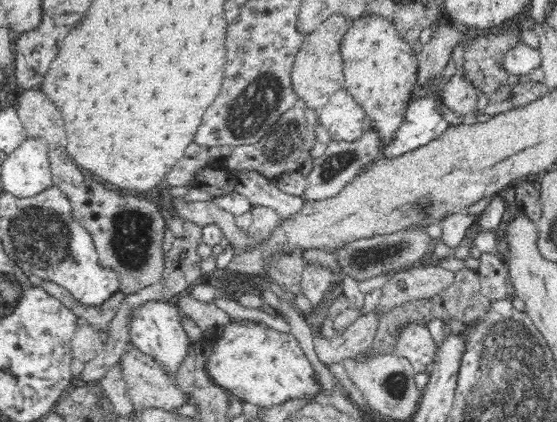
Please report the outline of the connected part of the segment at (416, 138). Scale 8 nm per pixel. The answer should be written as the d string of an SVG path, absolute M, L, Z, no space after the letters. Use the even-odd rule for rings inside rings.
M428 86L415 91L415 103L408 105L403 123L395 131L395 135L385 142L382 147L383 158L398 158L407 152L415 151L439 137L447 128L445 118L435 110L441 105L441 98L437 101L429 96Z

